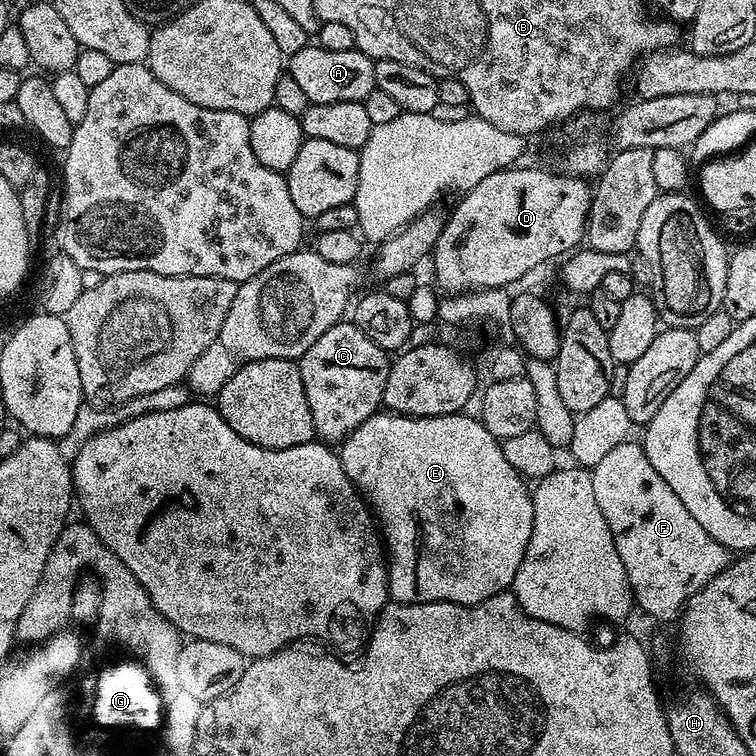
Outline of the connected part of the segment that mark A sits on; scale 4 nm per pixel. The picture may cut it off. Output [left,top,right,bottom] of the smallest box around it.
[286,42,376,104]

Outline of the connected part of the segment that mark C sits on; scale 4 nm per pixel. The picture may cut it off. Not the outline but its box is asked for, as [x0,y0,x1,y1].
[298,322,390,446]

